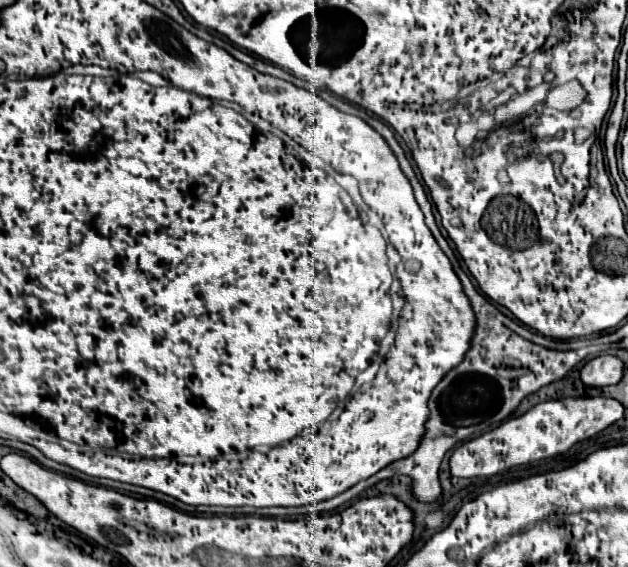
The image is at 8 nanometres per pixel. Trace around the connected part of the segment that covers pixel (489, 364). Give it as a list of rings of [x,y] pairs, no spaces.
[[[322,92],[322,100],[330,102],[334,108],[338,108],[340,112],[346,112],[346,114],[354,114],[358,118],[362,118],[364,122],[368,122],[386,142],[388,146],[392,148],[392,152],[396,154],[398,162],[400,162],[400,168],[402,172],[406,174],[406,178],[410,180],[412,188],[414,188],[414,198],[420,206],[420,210],[424,212],[424,218],[426,218],[426,226],[430,228],[432,236],[436,238],[438,246],[444,250],[444,254],[450,258],[452,266],[454,266],[454,272],[456,276],[460,278],[462,282],[462,290],[464,294],[468,296],[470,304],[472,304],[472,310],[476,314],[476,328],[474,328],[474,336],[472,336],[472,342],[470,342],[470,348],[464,356],[464,360],[452,368],[444,378],[442,382],[432,390],[430,398],[428,398],[428,420],[426,420],[426,430],[424,430],[424,436],[420,438],[420,444],[416,448],[416,452],[412,452],[410,456],[406,458],[400,458],[396,462],[392,462],[390,466],[382,469],[378,473],[374,474],[370,478],[361,481],[360,484],[352,486],[350,490],[326,500],[326,502],[320,502],[320,504],[310,504],[310,506],[298,506],[298,507],[268,507],[268,508],[249,508],[246,507],[229,507],[223,508],[218,506],[186,506],[174,498],[166,498],[166,494],[158,494],[154,490],[146,490],[142,486],[130,486],[130,484],[124,484],[124,482],[114,482],[114,480],[102,480],[102,478],[90,478],[78,470],[72,468],[72,478],[78,478],[82,482],[88,482],[88,484],[100,484],[100,486],[106,486],[106,488],[114,488],[114,490],[120,490],[120,492],[132,492],[132,494],[140,494],[140,496],[146,496],[146,498],[154,498],[158,502],[164,502],[176,510],[182,510],[182,512],[188,512],[188,514],[230,514],[230,515],[246,515],[256,514],[256,516],[300,516],[300,514],[320,514],[320,512],[332,512],[340,506],[344,506],[346,502],[350,502],[352,498],[360,496],[361,493],[372,487],[374,484],[382,480],[388,480],[396,474],[404,474],[404,476],[410,476],[412,480],[412,494],[416,494],[416,500],[418,502],[436,502],[442,494],[442,488],[440,488],[440,480],[438,480],[438,468],[440,468],[440,462],[444,458],[444,454],[454,448],[458,442],[462,440],[468,440],[468,438],[474,438],[474,436],[480,436],[486,432],[486,428],[494,428],[498,426],[506,416],[512,414],[512,410],[522,402],[522,398],[526,398],[528,394],[540,390],[542,386],[550,384],[550,382],[556,382],[560,378],[564,378],[568,374],[568,370],[572,370],[578,362],[580,362],[580,350],[548,350],[548,348],[542,348],[534,342],[528,342],[524,340],[522,336],[518,336],[516,332],[512,332],[510,328],[506,328],[498,316],[502,316],[500,310],[496,310],[496,306],[492,306],[472,284],[472,280],[468,278],[468,274],[460,268],[460,262],[454,254],[454,250],[448,246],[446,238],[440,234],[438,226],[436,226],[436,220],[434,220],[434,214],[432,214],[432,204],[428,202],[428,196],[422,188],[422,184],[418,182],[410,162],[406,160],[404,156],[404,150],[400,148],[400,144],[396,142],[392,130],[380,122],[378,118],[370,116],[366,110],[362,110],[360,106],[354,106],[330,92]]]

